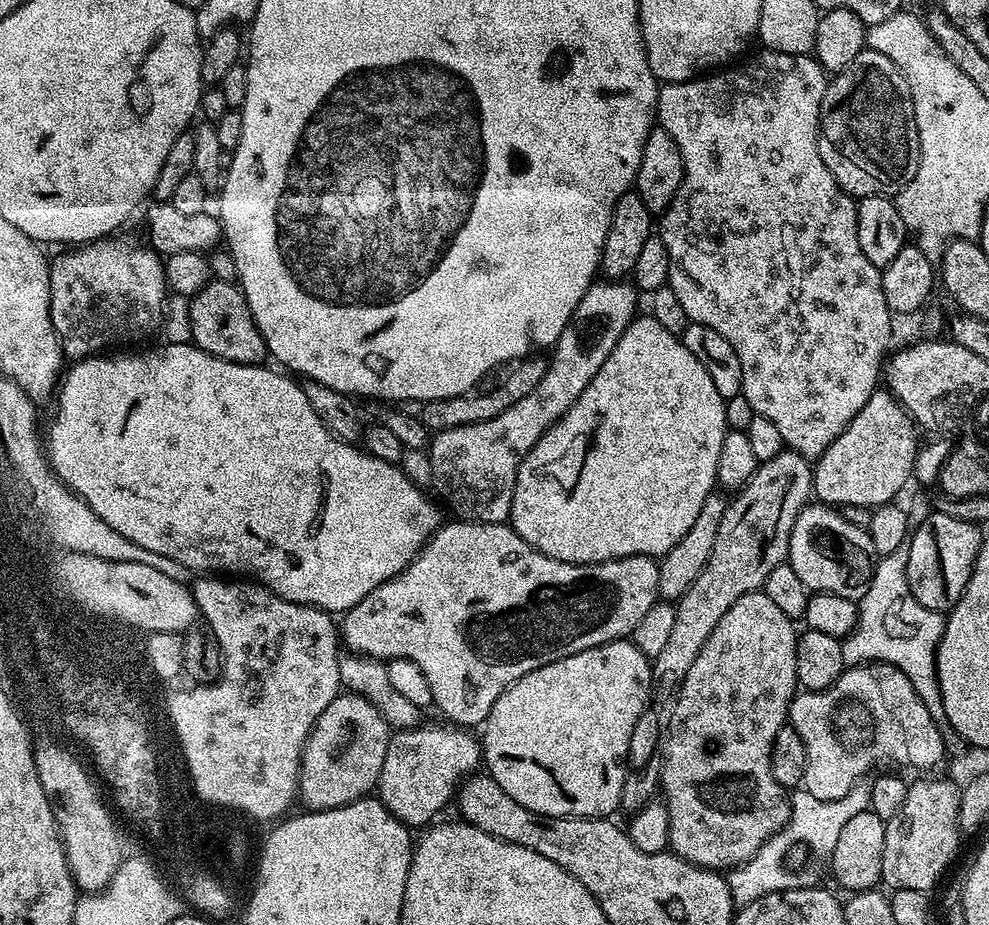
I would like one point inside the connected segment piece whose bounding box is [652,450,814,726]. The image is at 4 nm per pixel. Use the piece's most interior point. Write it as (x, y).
(754, 537)

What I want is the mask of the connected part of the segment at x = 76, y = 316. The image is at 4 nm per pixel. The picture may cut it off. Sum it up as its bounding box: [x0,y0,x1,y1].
[52,238,168,361]

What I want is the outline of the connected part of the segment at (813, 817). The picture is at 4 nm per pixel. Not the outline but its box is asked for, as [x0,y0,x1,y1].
[726,782,870,906]

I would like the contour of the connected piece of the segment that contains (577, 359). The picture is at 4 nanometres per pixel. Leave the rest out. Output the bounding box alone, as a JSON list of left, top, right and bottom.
[431,278,638,524]

